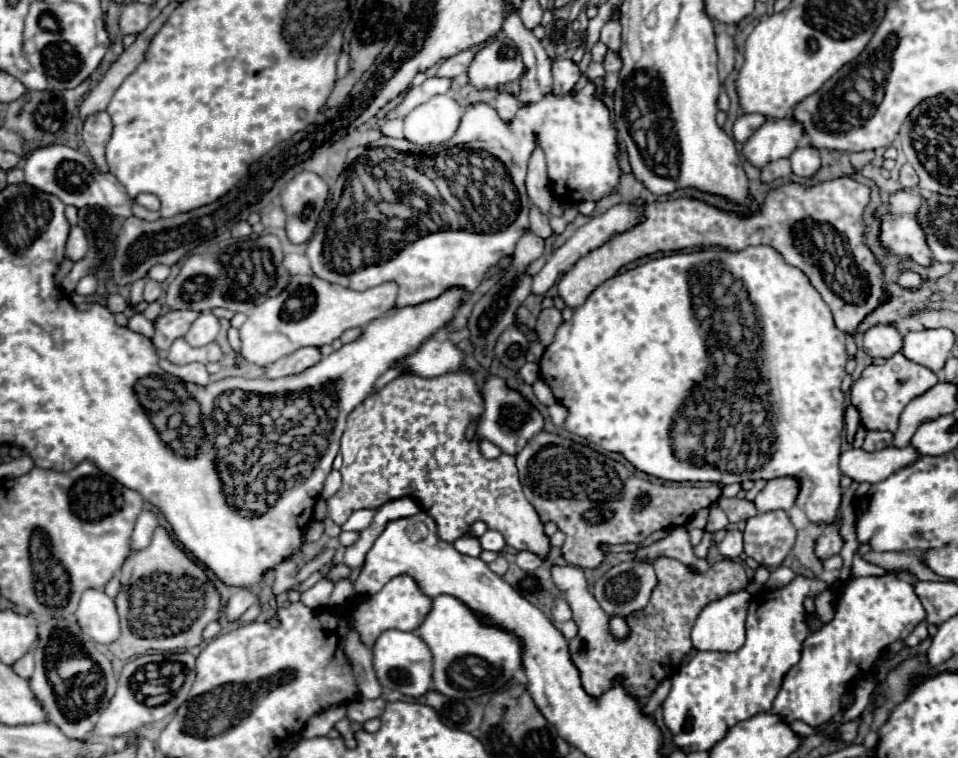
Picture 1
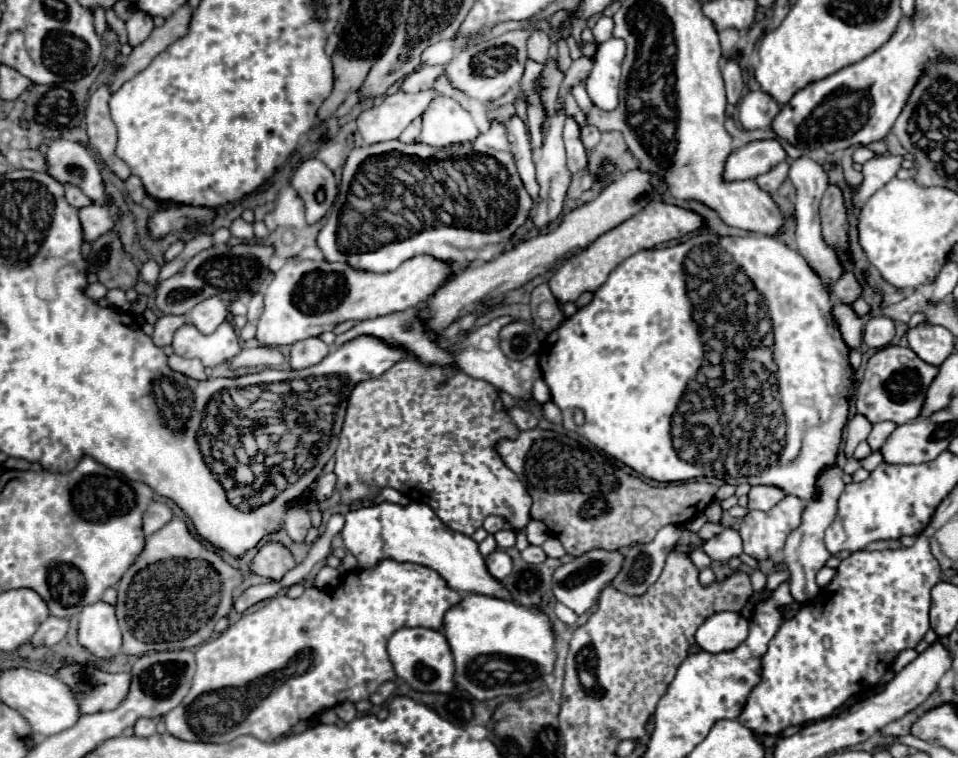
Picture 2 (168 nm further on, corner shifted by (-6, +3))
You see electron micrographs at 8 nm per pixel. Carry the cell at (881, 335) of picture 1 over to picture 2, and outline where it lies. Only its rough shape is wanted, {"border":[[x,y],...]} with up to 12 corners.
{"border":[[871,317],[863,329],[869,347],[887,347],[895,337],[889,317]]}

